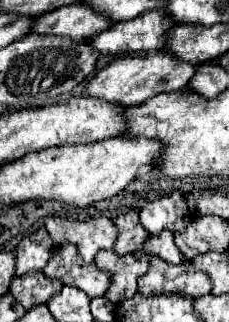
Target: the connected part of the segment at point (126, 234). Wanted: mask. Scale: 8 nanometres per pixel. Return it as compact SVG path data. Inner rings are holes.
M129 210L129 212L121 214L115 220L115 226L119 228L119 238L113 248L117 254L129 254L129 252L139 250L149 236L149 232L143 230L143 226L139 222L139 210Z

